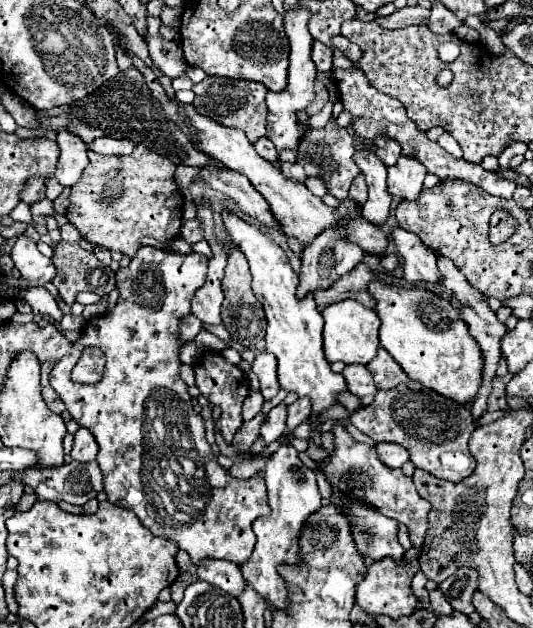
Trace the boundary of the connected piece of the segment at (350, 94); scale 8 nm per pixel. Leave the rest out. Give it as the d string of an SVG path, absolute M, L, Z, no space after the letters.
M352 66L350 70L336 70L334 68L332 70L332 78L336 80L336 86L338 86L338 92L340 92L340 102L344 104L344 110L352 114L352 128L356 130L358 136L376 138L378 134L386 134L386 138L394 138L402 146L402 154L418 158L426 166L426 170L436 174L440 180L444 180L444 178L460 178L460 180L468 180L468 182L480 186L482 190L486 190L492 196L512 198L512 194L516 190L516 182L498 176L498 172L484 170L480 164L472 164L472 162L466 162L464 158L450 156L444 148L438 146L438 142L428 140L426 134L420 132L414 126L414 122L410 122L402 102L394 100L392 96L382 94L380 90L374 90L374 86L370 86L368 78L356 66Z

